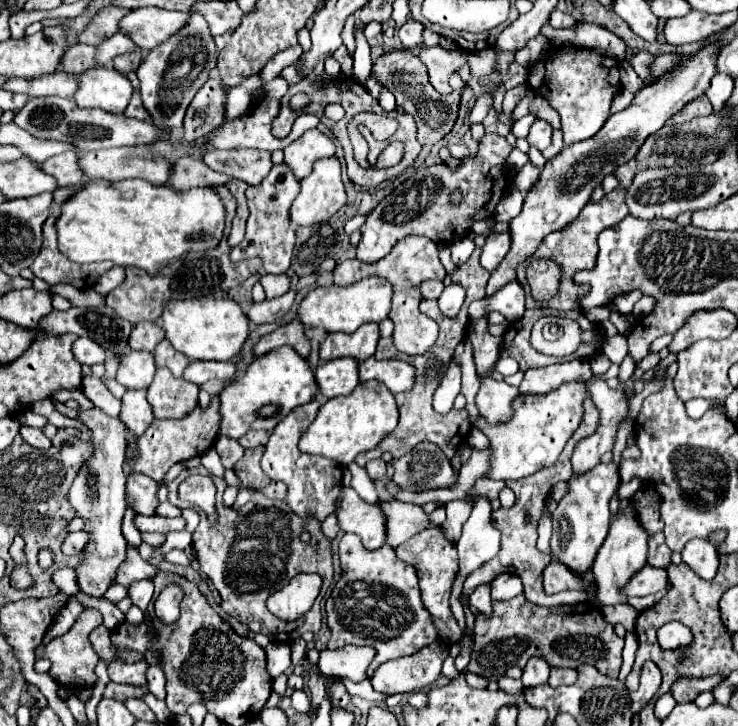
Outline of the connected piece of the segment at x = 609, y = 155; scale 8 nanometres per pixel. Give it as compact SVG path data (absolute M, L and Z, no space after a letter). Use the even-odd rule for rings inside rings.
M712 43L702 47L698 53L688 55L686 59L682 59L682 63L676 65L676 69L644 85L644 89L636 93L632 105L620 113L610 115L604 127L592 139L564 147L552 161L546 163L546 167L540 173L538 185L524 199L522 213L510 221L512 247L504 257L504 261L500 263L500 267L492 271L486 295L494 295L500 287L514 281L516 265L526 261L538 249L538 245L548 233L560 231L570 221L574 221L580 209L590 201L594 187L598 187L606 175L610 175L618 165L628 163L628 159L636 155L644 139L656 133L660 127L664 127L664 123L672 115L676 115L688 101L706 93L706 89L710 87L710 79L716 73L718 51L720 43Z

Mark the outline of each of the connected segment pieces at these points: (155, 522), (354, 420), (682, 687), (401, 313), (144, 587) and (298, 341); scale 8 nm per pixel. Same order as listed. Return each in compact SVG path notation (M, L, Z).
M136 515L134 519L136 529L138 531L156 531L156 533L170 533L170 531L178 531L184 529L186 521L180 519L170 519L170 517L160 517L160 515L152 515L152 517L144 517L144 515Z
M378 381L360 383L350 395L334 397L326 401L312 425L300 437L300 451L310 455L322 455L338 461L340 465L348 465L362 451L374 449L388 433L394 431L398 423L398 407L394 395Z
M720 675L706 677L706 679L676 679L676 683L672 683L670 693L678 703L690 703L696 699L698 693L712 691L720 681L722 681Z
M409 235L406 239L402 239L386 257L382 257L376 263L362 263L358 259L352 261L342 261L336 265L334 269L334 283L336 285L350 285L356 283L362 277L384 277L392 283L394 289L394 297L392 297L392 311L390 311L390 319L394 323L394 345L398 351L408 353L408 355L418 355L428 351L436 339L438 339L438 325L434 319L430 319L428 315L420 313L418 305L422 301L422 293L420 293L420 283L426 279L438 279L442 281L446 277L446 269L442 267L440 259L438 259L438 247L432 239L428 237L416 237Z
M142 579L142 581L134 581L129 588L129 597L133 604L138 606L146 620L149 619L147 614L147 607L150 603L154 592L154 585L152 581L148 579Z
M298 319L278 327L268 335L262 335L260 341L254 345L254 355L264 355L274 347L282 347L282 345L290 345L300 357L308 357L310 343L304 337L304 325Z

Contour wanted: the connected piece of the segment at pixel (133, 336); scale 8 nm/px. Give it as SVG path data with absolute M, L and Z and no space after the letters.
M142 321L132 327L128 345L130 349L142 349L142 351L154 351L154 347L164 339L164 329L158 327L158 323Z

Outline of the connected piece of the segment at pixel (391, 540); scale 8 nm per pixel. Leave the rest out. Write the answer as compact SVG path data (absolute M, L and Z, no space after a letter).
M384 501L380 509L386 517L386 543L390 547L398 547L400 543L408 541L422 529L430 527L428 515L422 511L420 505L402 503L402 501Z

